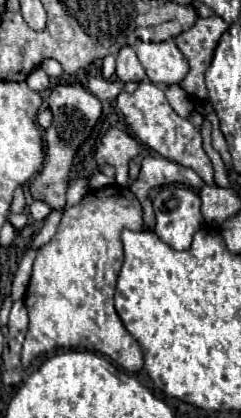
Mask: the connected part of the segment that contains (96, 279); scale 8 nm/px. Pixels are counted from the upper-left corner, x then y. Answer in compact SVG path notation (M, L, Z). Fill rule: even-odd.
M120 185L90 191L86 196L78 205L66 207L56 235L38 249L24 297L30 323L22 347L22 365L30 367L34 357L56 349L86 349L102 353L134 373L142 369L144 357L138 341L126 331L114 309L114 289L124 261L120 233L122 229L144 229L142 205L128 187Z

